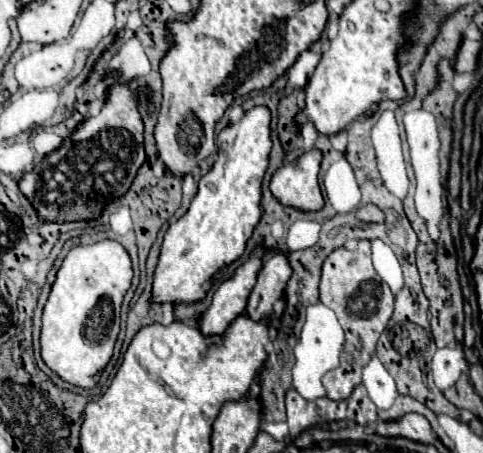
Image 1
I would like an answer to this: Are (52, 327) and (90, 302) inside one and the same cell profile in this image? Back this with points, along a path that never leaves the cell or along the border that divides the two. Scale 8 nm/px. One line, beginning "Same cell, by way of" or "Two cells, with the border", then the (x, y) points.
Same cell, by way of (70, 311)

